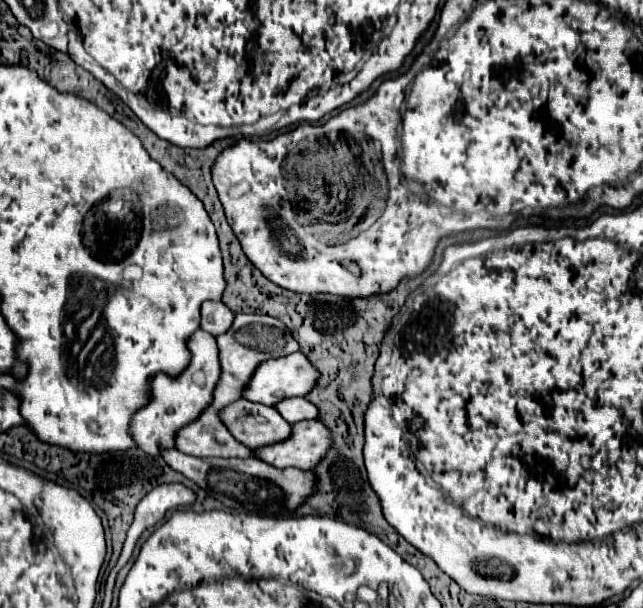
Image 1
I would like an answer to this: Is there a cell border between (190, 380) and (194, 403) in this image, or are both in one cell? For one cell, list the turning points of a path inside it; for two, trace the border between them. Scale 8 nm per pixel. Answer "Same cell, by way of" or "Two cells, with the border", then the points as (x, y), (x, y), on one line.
Same cell, by way of (184, 389)

